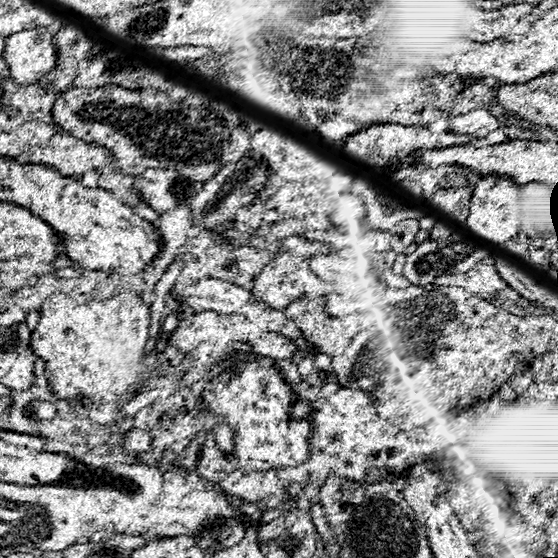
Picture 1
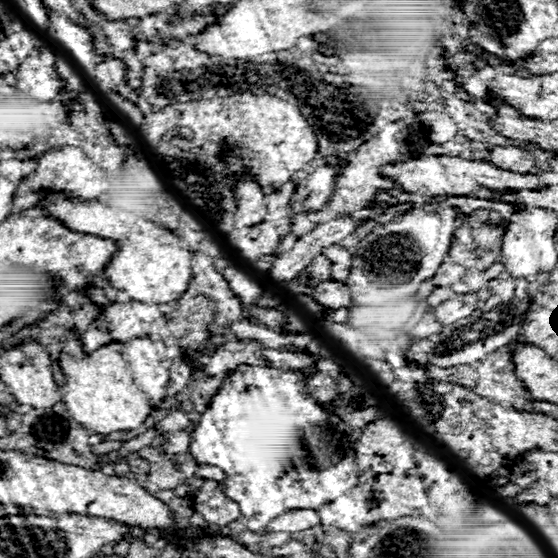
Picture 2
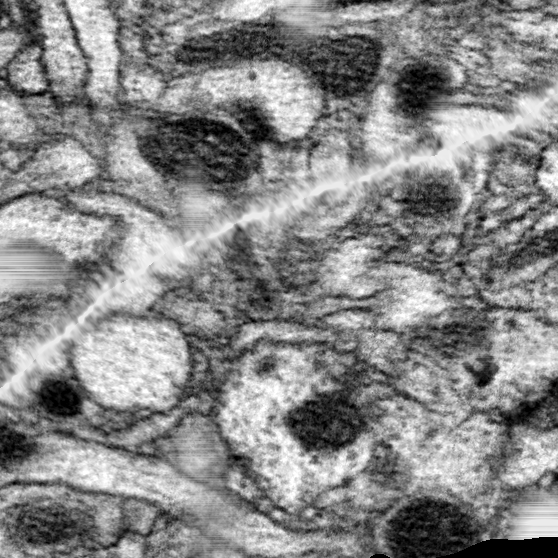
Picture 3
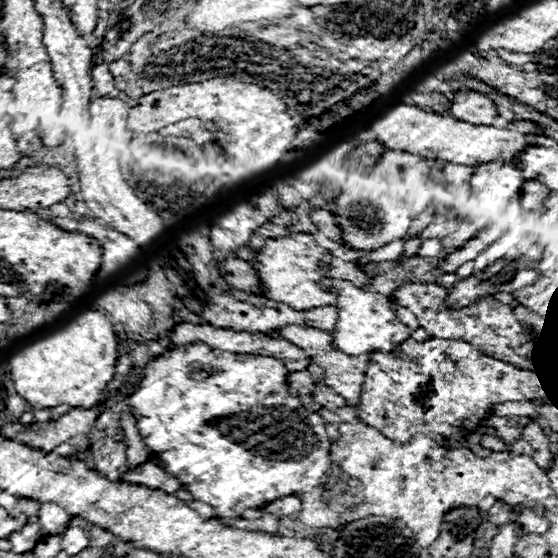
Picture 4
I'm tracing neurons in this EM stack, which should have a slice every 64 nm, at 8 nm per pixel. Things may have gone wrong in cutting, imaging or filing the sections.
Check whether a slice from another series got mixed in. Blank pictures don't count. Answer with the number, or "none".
none

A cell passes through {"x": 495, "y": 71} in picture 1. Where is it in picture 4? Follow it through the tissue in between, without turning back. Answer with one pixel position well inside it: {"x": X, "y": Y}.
{"x": 538, "y": 20}

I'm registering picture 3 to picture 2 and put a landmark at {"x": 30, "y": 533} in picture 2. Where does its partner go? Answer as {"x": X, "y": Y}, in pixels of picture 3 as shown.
{"x": 55, "y": 511}

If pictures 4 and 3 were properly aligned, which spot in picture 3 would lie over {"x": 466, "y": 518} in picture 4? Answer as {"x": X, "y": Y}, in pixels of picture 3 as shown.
{"x": 525, "y": 496}

